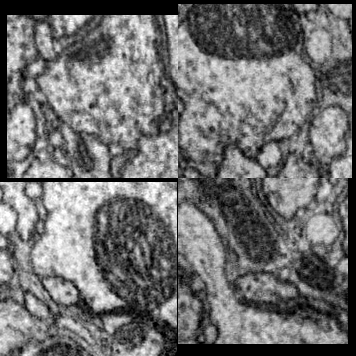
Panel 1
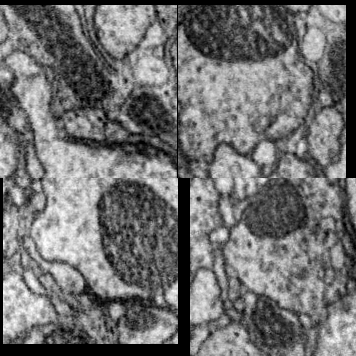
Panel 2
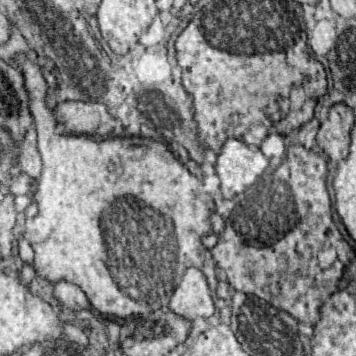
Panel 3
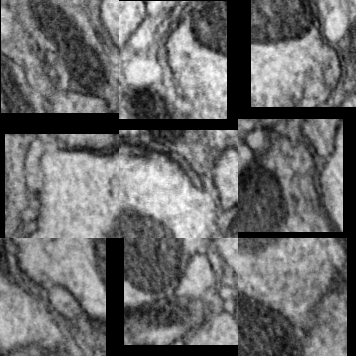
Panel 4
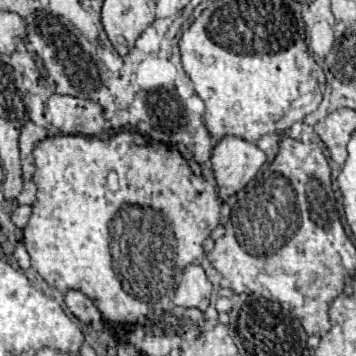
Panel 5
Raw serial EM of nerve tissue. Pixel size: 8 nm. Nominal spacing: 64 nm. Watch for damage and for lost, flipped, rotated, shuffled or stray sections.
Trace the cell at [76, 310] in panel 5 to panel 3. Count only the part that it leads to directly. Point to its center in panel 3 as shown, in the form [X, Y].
[71, 296]

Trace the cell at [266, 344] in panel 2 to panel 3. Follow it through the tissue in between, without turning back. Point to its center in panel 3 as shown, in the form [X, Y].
[272, 339]

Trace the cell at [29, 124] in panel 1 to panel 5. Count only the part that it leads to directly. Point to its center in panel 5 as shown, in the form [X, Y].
[195, 291]

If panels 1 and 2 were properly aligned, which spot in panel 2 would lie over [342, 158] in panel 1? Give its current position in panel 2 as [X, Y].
[337, 160]

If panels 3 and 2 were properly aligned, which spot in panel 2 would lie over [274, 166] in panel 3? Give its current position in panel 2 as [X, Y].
[264, 171]

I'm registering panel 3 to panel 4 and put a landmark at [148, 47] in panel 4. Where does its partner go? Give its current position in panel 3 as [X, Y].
[159, 46]

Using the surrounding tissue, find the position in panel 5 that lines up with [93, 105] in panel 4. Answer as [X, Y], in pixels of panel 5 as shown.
[92, 111]

